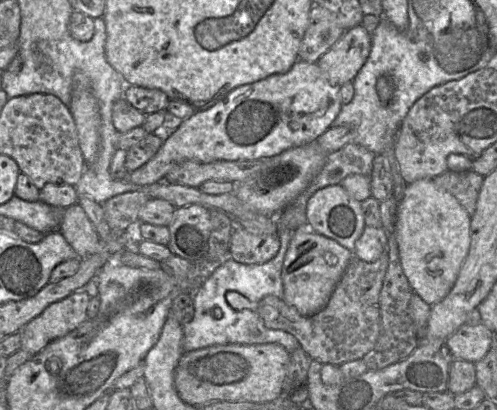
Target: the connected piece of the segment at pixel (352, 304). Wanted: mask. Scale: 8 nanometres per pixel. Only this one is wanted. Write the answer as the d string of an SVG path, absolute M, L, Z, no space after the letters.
M388 247L374 262L353 257L336 285L327 305L319 312L302 316L284 299L266 296L260 301L259 312L270 329L291 333L305 352L321 364L341 364L362 359L373 349L381 325L380 294L389 265Z

